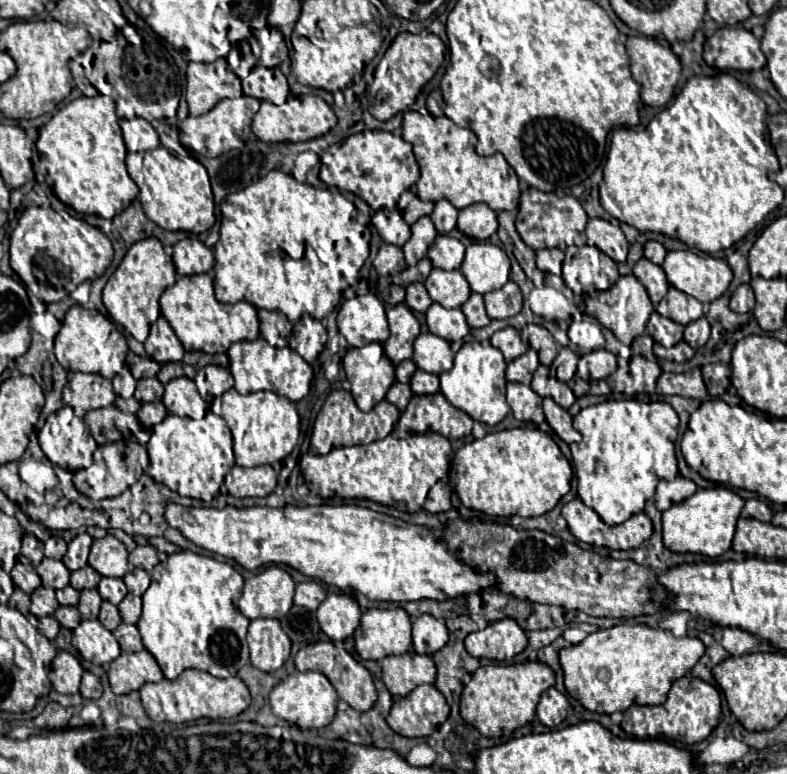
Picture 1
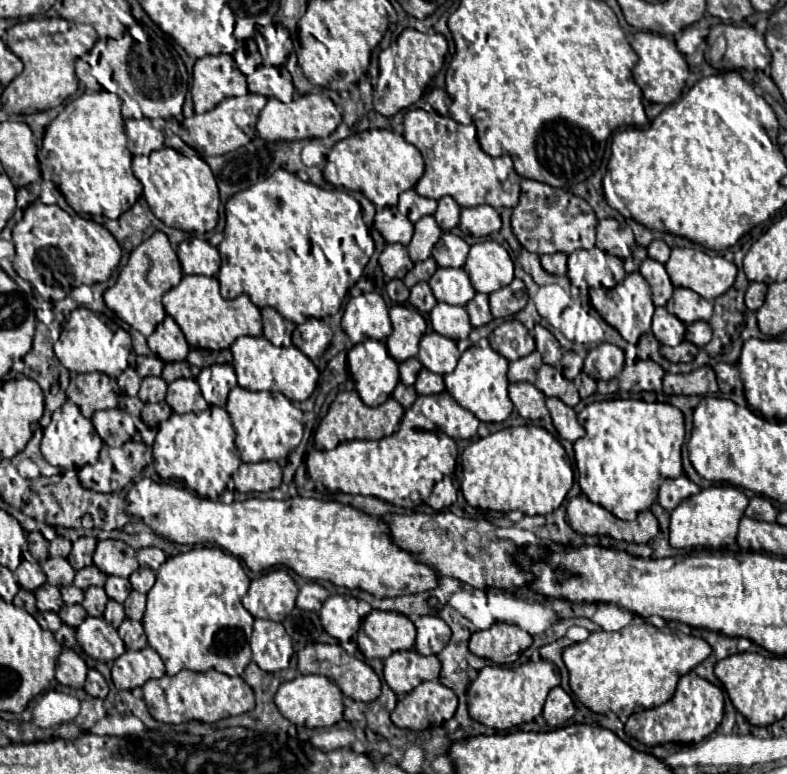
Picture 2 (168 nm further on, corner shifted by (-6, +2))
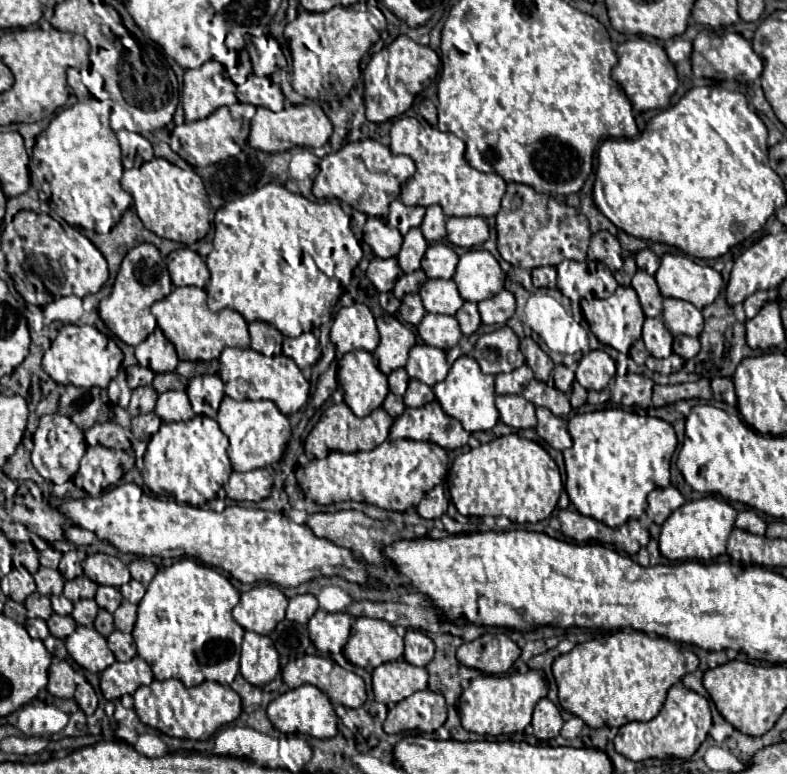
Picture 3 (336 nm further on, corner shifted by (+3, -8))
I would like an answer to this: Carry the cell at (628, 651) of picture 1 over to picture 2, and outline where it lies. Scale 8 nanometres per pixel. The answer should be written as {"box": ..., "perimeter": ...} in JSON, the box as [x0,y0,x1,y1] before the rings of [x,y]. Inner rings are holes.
{"box":[564,622,712,716],"perimeter":[[[644,622],[630,624],[618,632],[592,632],[586,642],[564,650],[564,664],[570,672],[570,688],[586,708],[596,714],[614,712],[616,716],[630,716],[668,702],[680,676],[694,670],[710,652],[712,648],[704,638]]]}

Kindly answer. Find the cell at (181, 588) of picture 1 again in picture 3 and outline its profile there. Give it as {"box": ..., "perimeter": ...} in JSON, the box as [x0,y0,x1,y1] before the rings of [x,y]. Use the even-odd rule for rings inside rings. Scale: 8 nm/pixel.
{"box":[133,560,245,688],"perimeter":[[[179,560],[159,570],[139,602],[139,616],[133,628],[137,654],[151,666],[155,680],[177,678],[187,688],[203,680],[231,684],[239,674],[239,652],[245,630],[233,620],[231,610],[239,592],[227,576],[195,560]]]}

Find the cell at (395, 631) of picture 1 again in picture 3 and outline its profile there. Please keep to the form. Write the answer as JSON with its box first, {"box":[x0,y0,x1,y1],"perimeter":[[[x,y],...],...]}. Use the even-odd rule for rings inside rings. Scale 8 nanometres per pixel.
{"box":[343,618,404,671],"perimeter":[[[357,618],[343,654],[351,664],[372,671],[403,656],[404,639],[391,624],[375,618]]]}

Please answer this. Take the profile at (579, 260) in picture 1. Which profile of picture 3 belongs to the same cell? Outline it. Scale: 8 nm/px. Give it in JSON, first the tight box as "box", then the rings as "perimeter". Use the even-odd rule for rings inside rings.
{"box":[556,260,618,308],"perimeter":[[[564,260],[556,270],[557,287],[573,302],[573,308],[579,308],[579,296],[586,300],[605,299],[618,287],[613,273],[598,261]]]}

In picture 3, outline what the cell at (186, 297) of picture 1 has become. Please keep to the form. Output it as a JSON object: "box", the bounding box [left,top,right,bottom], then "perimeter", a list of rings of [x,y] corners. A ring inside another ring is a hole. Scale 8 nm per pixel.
{"box":[151,288,249,360],"perimeter":[[[175,288],[167,298],[151,306],[151,314],[157,318],[157,326],[165,332],[165,336],[169,336],[169,342],[177,348],[179,360],[215,360],[227,346],[249,346],[245,318],[229,308],[211,312],[207,308],[207,294],[203,288]]]}

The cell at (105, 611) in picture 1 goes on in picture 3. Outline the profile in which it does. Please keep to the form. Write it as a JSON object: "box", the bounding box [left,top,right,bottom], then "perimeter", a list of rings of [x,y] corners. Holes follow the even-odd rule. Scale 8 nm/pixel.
{"box":[95,610,115,638],"perimeter":[[[99,610],[97,620],[95,620],[95,628],[97,628],[97,632],[101,632],[101,636],[107,638],[107,636],[115,630],[115,626],[113,626],[113,616],[111,616],[109,612],[105,612],[105,610]]]}

